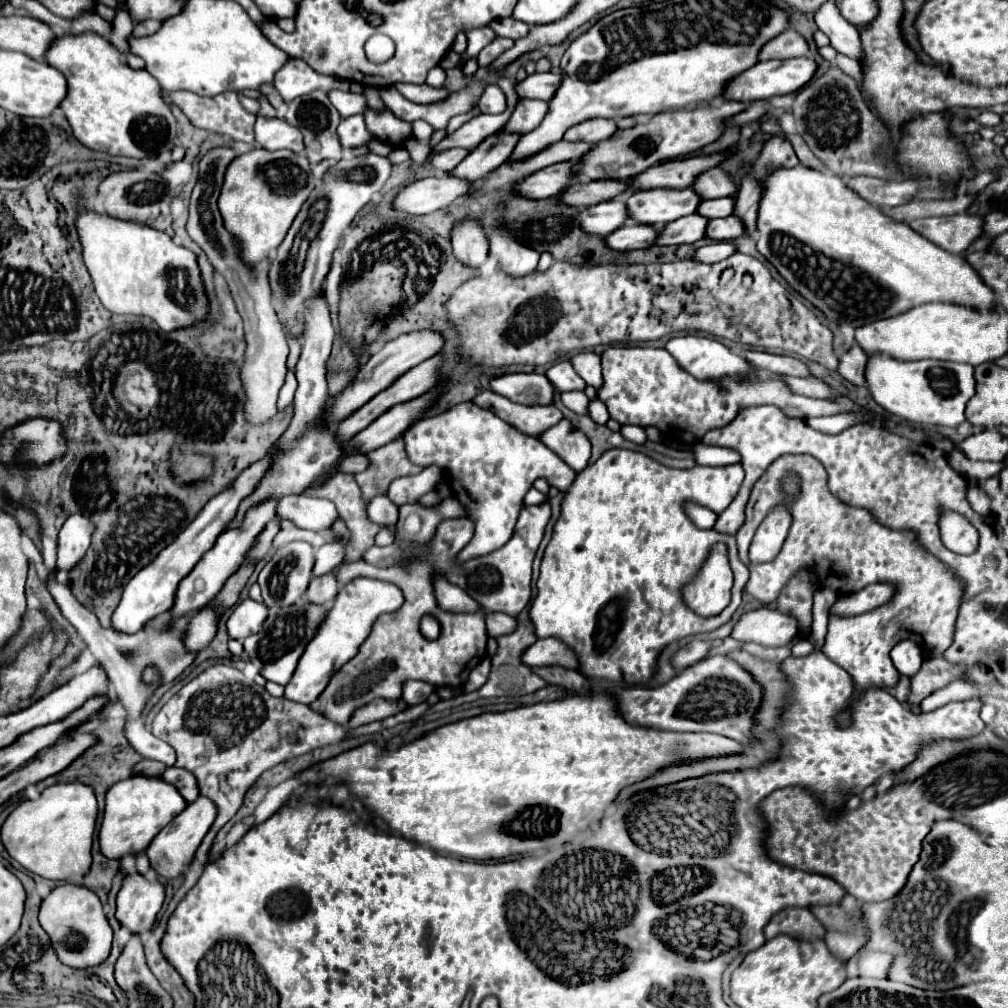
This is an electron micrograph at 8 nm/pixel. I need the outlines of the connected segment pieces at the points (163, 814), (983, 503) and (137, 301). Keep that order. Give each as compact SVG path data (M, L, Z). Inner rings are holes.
M131 775L129 779L115 783L105 795L105 811L99 829L101 853L107 859L123 859L125 855L143 853L153 837L185 807L187 803L179 791L175 791L175 787L165 783L161 777Z
M973 480L968 481L967 500L975 512L981 513L983 516L991 513L991 498Z
M87 207L77 211L75 227L83 249L83 263L105 309L111 313L149 315L163 331L195 325L205 319L207 301L199 283L195 253L175 245L167 233L145 223L95 213Z

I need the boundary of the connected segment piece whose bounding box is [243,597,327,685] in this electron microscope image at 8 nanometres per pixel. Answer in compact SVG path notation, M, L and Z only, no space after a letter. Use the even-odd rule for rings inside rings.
M301 597L299 603L295 603L295 607L285 607L283 611L279 611L273 621L269 621L269 617L267 617L261 631L243 641L243 649L249 657L249 661L259 669L259 673L267 681L287 685L291 677L285 677L285 675L293 675L301 653L303 653L305 645L311 641L311 637L315 635L319 623L323 621L325 611L327 611L327 607L315 607L315 605L307 603L305 597Z

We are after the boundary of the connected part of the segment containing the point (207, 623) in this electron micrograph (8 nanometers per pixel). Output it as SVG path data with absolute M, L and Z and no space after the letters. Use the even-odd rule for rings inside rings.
M199 611L199 615L191 617L191 623L187 625L187 647L191 651L199 651L211 643L211 639L217 633L217 621L211 611Z

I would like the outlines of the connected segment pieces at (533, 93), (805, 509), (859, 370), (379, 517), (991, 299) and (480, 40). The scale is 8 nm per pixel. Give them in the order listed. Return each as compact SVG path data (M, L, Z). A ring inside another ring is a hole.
M533 73L525 81L515 85L515 91L519 97L529 97L529 99L541 99L549 101L555 91L561 85L561 75L557 73Z
M811 455L779 457L755 483L745 507L745 523L737 531L737 547L743 563L749 565L747 551L757 527L781 503L787 505L793 519L787 541L775 561L760 564L750 571L745 591L755 595L761 603L771 603L791 575L803 567L817 571L819 583L837 589L839 593L859 591L871 583L897 583L895 597L881 609L852 617L829 616L827 637L821 651L853 677L857 693L869 687L893 687L897 683L899 673L891 663L889 651L901 639L911 639L917 645L927 647L931 657L945 653L951 645L957 611L963 599L965 585L961 579L957 579L943 561L929 555L913 531L889 529L875 521L869 511L851 507L831 495L827 487L827 471ZM789 471L799 475L799 495L787 503L785 493L781 491L781 481Z
M853 345L847 353L843 353L839 357L839 375L843 375L849 383L853 385L865 385L865 365L867 365L867 353L859 347L859 345Z
M377 495L367 503L367 519L377 523L377 525L389 525L397 521L397 513L399 507L395 503L391 503L391 499L387 495Z
M801 165L773 171L765 179L757 227L761 233L759 253L795 291L799 291L809 303L821 309L829 321L835 323L851 323L853 327L861 327L871 321L895 317L911 307L931 301L959 303L979 309L991 309L997 305L993 291L985 283L979 283L979 275L963 263L961 255L943 251L913 231L907 223L899 223L883 215L855 191L847 189L843 179L827 171L815 171Z
M481 27L481 29L469 31L467 37L469 37L469 47L467 47L467 51L461 55L461 61L459 61L457 67L463 67L469 59L477 57L479 51L481 51L485 45L489 45L493 37L497 37L497 33L495 33L493 29L489 29L489 27Z

